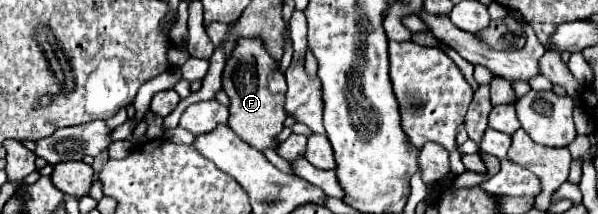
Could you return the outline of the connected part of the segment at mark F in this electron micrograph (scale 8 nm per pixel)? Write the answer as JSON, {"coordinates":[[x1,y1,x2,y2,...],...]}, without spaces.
{"coordinates":[[239,39,235,51,227,57,223,71,223,87,229,95,229,127,251,147,263,151,267,147,275,149,273,141,283,129,285,121,285,75,279,71,279,63,267,55,259,39]]}

